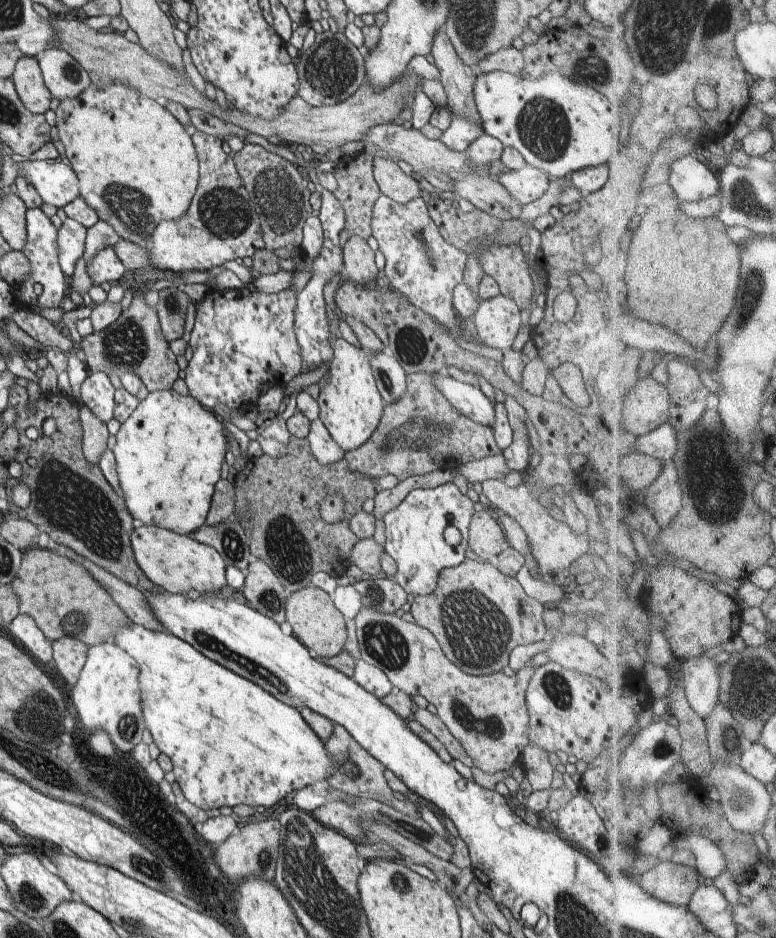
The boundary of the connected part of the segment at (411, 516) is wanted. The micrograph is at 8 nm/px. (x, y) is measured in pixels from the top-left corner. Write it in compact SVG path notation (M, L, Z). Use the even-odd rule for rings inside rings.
M452 481L431 489L412 490L383 520L386 528L384 548L398 568L392 579L410 596L426 598L431 595L436 590L440 571L458 566L467 559L465 553L470 550L468 531L474 512L474 502L462 494ZM449 524L456 526L462 537L456 548L444 539L444 528Z

